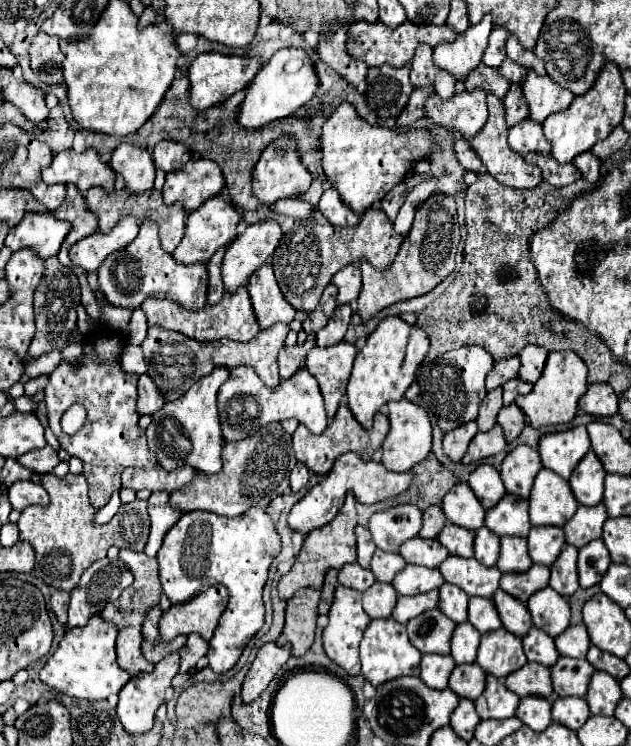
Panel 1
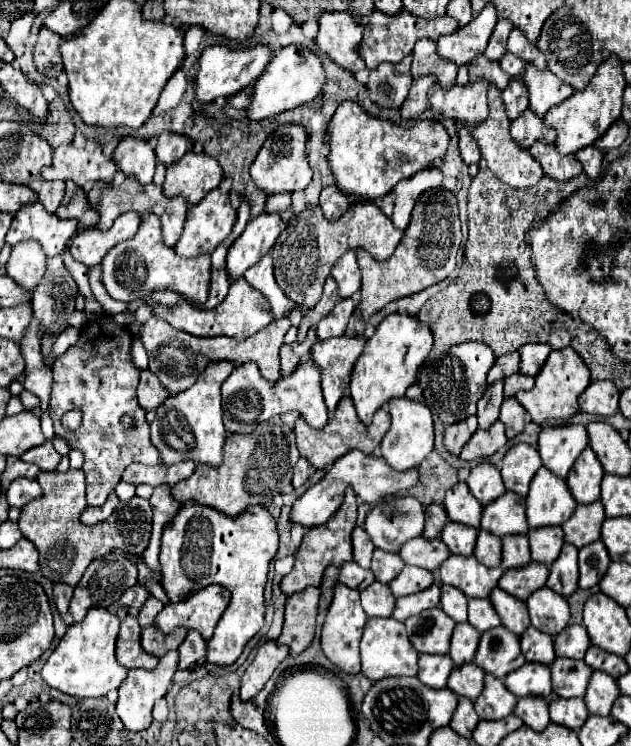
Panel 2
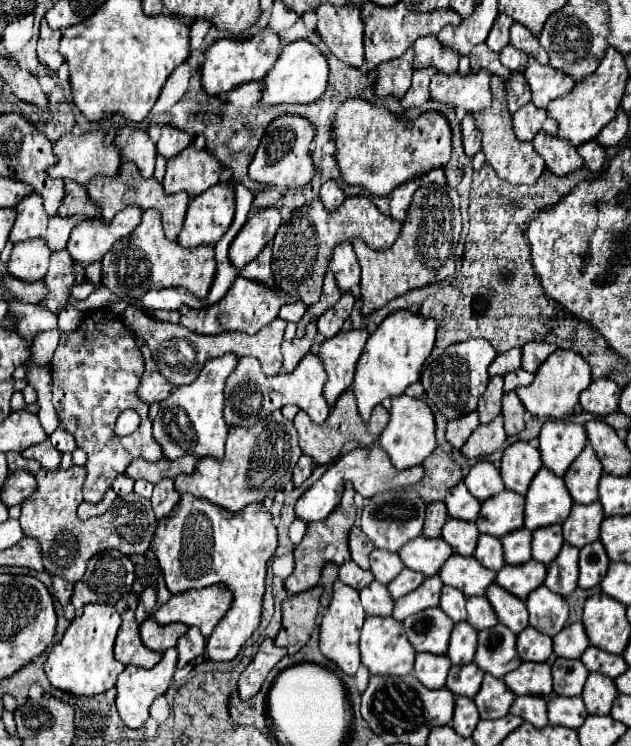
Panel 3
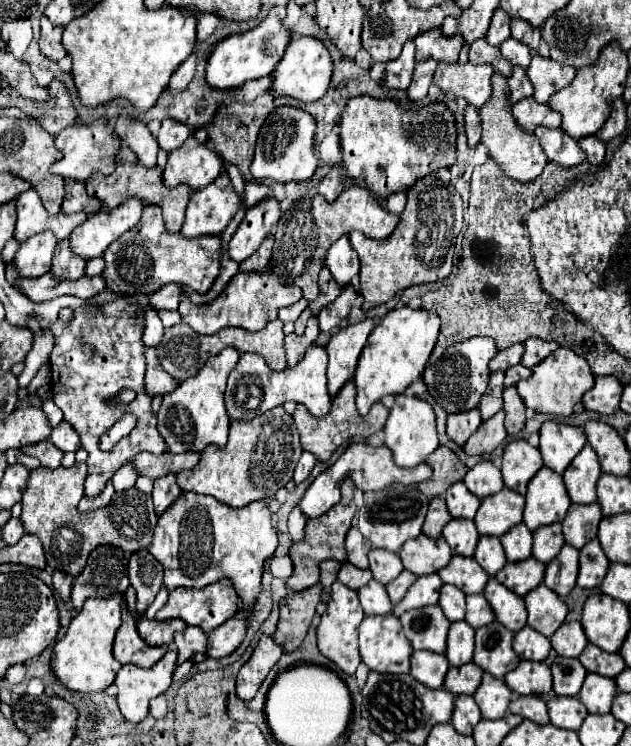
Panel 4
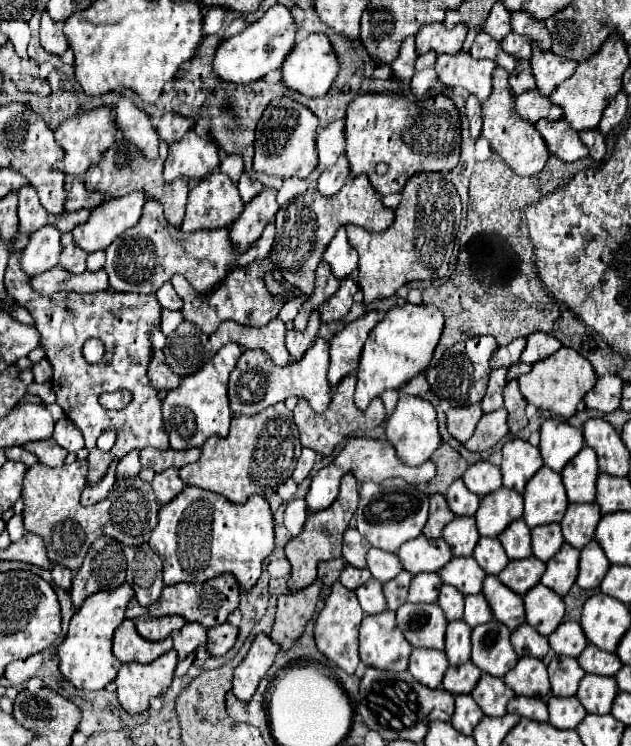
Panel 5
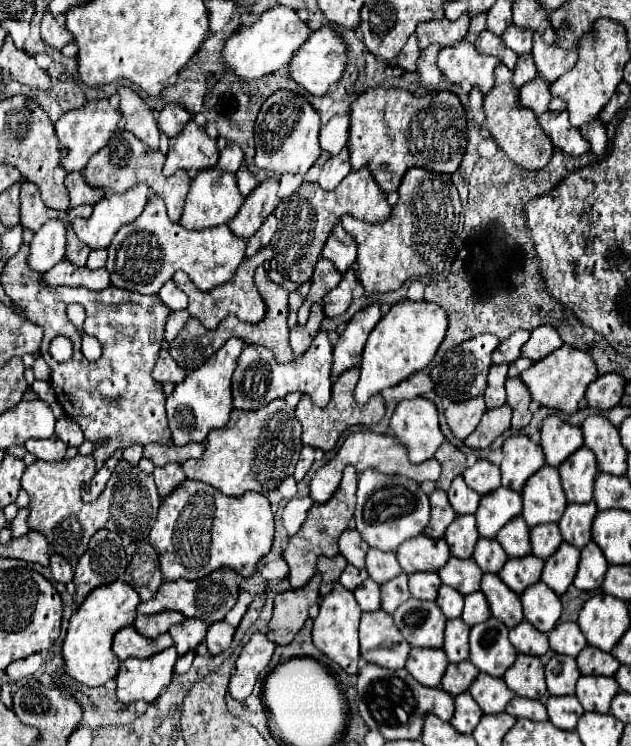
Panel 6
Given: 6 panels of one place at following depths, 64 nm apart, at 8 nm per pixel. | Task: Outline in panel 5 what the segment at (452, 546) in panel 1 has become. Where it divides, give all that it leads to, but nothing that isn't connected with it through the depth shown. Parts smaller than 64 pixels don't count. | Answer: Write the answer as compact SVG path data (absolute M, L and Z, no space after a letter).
M456 516L444 528L442 538L448 542L454 556L472 556L474 546L480 538L480 534L476 530L474 516Z

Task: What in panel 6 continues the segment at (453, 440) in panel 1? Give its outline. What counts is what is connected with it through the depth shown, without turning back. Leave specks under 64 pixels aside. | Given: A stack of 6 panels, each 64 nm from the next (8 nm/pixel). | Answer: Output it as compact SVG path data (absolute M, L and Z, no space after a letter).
M476 396L464 402L450 402L446 408L446 422L456 438L464 440L478 424L486 412L484 396Z

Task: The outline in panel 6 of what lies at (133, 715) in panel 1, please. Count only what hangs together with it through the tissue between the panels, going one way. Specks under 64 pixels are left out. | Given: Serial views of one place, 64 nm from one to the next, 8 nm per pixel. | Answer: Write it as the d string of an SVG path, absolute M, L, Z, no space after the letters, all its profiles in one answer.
M176 648L162 650L146 660L140 658L128 658L120 664L116 682L116 694L124 704L130 702L154 702L162 688L170 684L174 662L178 658Z

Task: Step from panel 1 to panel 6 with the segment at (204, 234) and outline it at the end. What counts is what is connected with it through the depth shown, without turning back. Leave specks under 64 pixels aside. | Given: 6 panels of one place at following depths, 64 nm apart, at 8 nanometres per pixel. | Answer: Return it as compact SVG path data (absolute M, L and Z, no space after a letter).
M218 166L216 168L204 168L204 170L196 172L196 176L192 178L180 224L186 230L204 230L204 228L220 226L220 224L228 224L228 220L232 216L236 216L236 212L240 210L242 202L244 202L244 196L240 194L236 174L220 170Z

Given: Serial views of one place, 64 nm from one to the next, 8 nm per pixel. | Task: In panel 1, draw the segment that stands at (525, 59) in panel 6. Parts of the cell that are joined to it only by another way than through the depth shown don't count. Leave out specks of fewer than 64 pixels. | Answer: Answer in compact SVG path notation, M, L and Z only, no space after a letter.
M510 84L510 90L502 98L502 104L506 108L506 122L510 126L516 126L520 120L524 120L528 116L528 104L524 100L520 84Z

